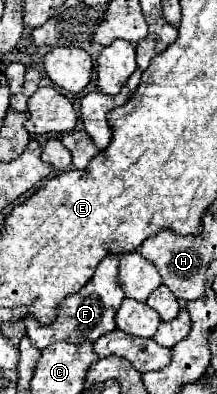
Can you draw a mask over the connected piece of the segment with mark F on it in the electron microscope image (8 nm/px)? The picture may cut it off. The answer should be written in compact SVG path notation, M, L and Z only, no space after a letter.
M117 254L105 256L97 264L91 280L77 294L69 294L67 298L61 300L59 312L51 324L41 324L31 314L27 314L23 320L25 320L25 330L27 330L27 336L31 338L31 342L39 350L43 350L43 348L47 348L59 340L83 342L83 340L91 338L91 342L95 342L101 334L111 332L115 328L115 312L121 306L121 300L125 298L123 286L119 288L119 270L117 268L119 268L117 266Z

